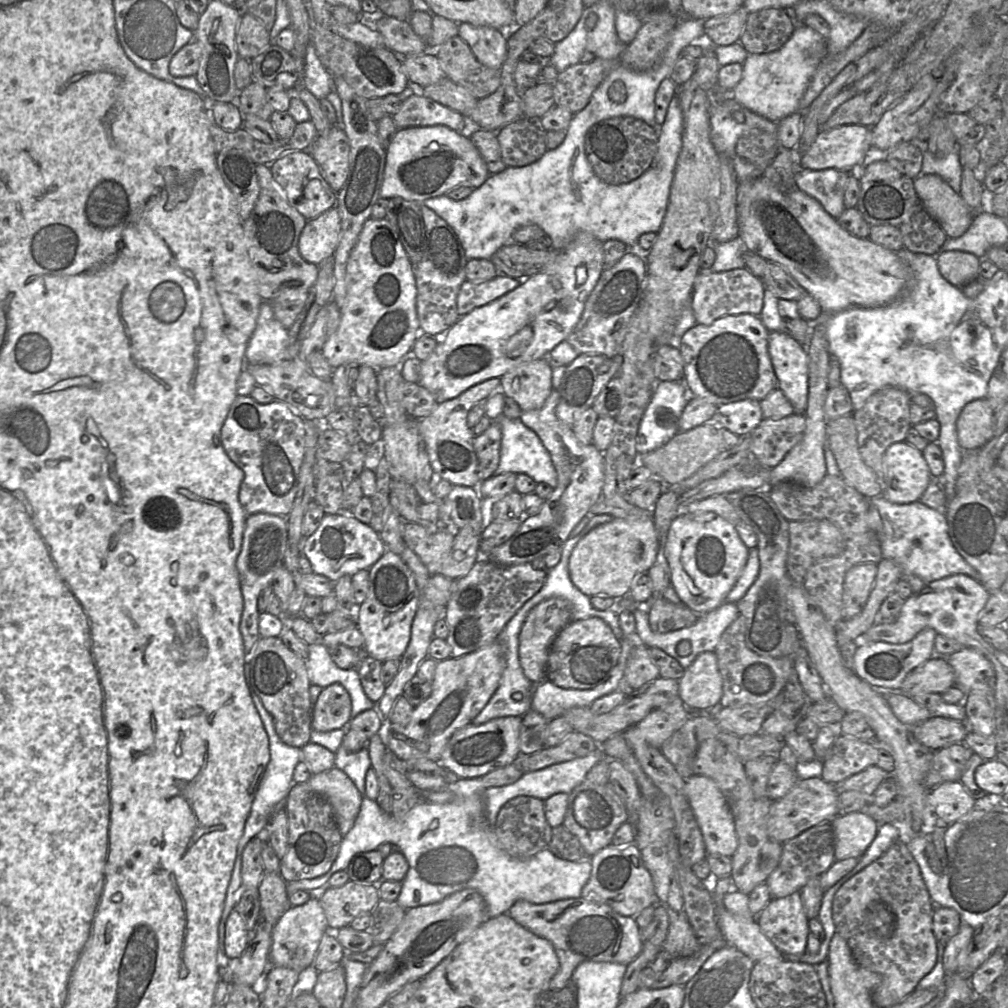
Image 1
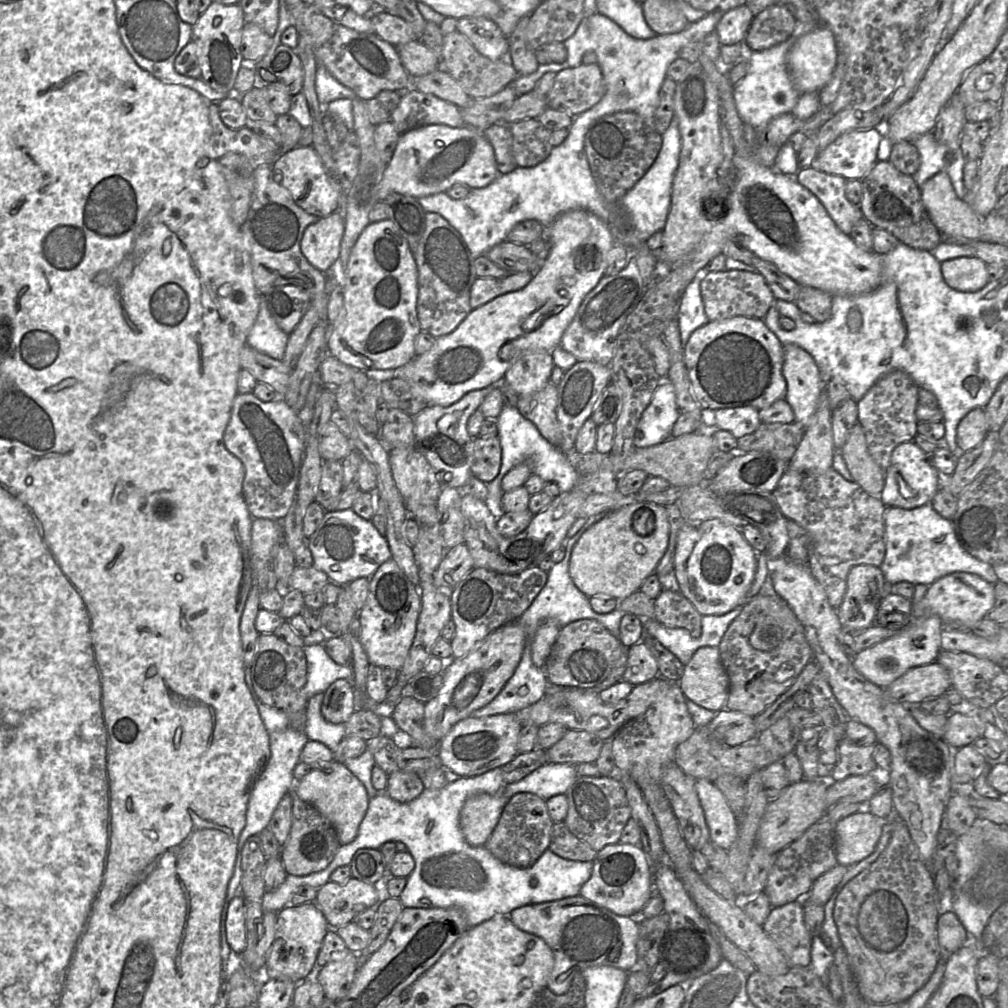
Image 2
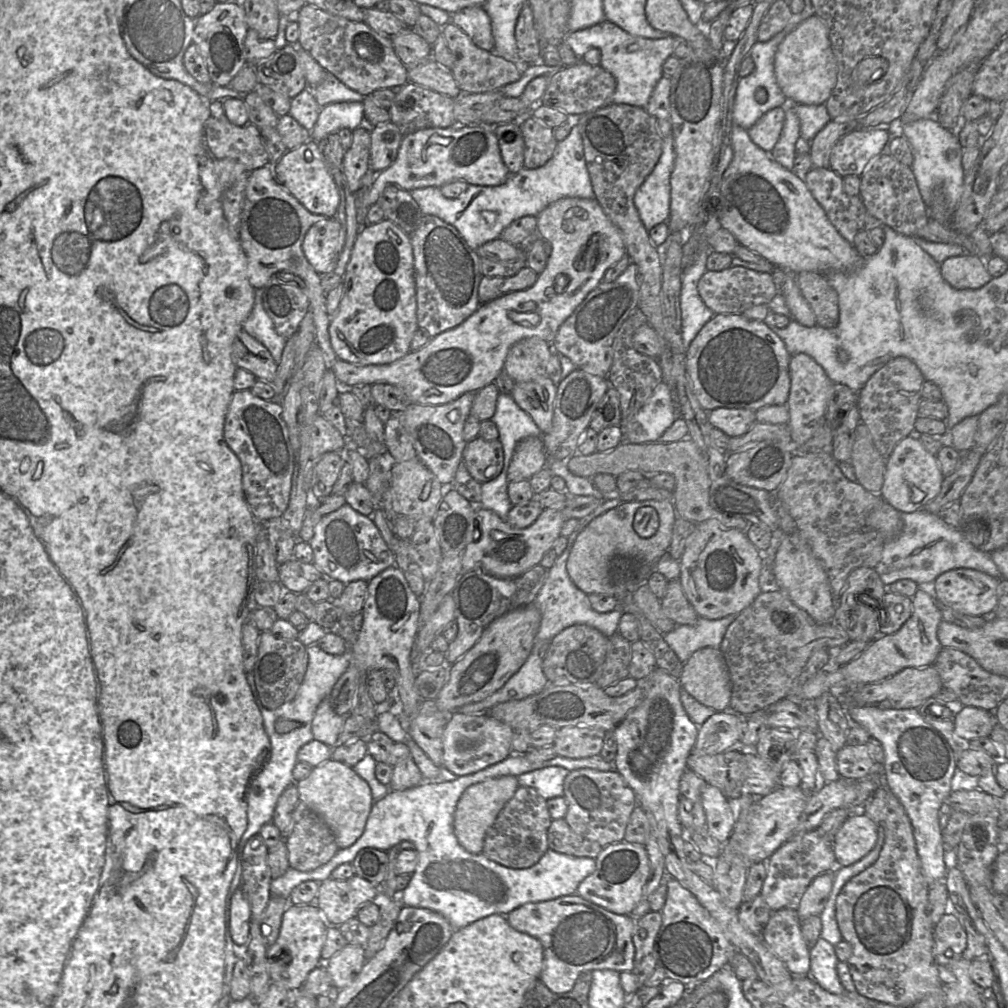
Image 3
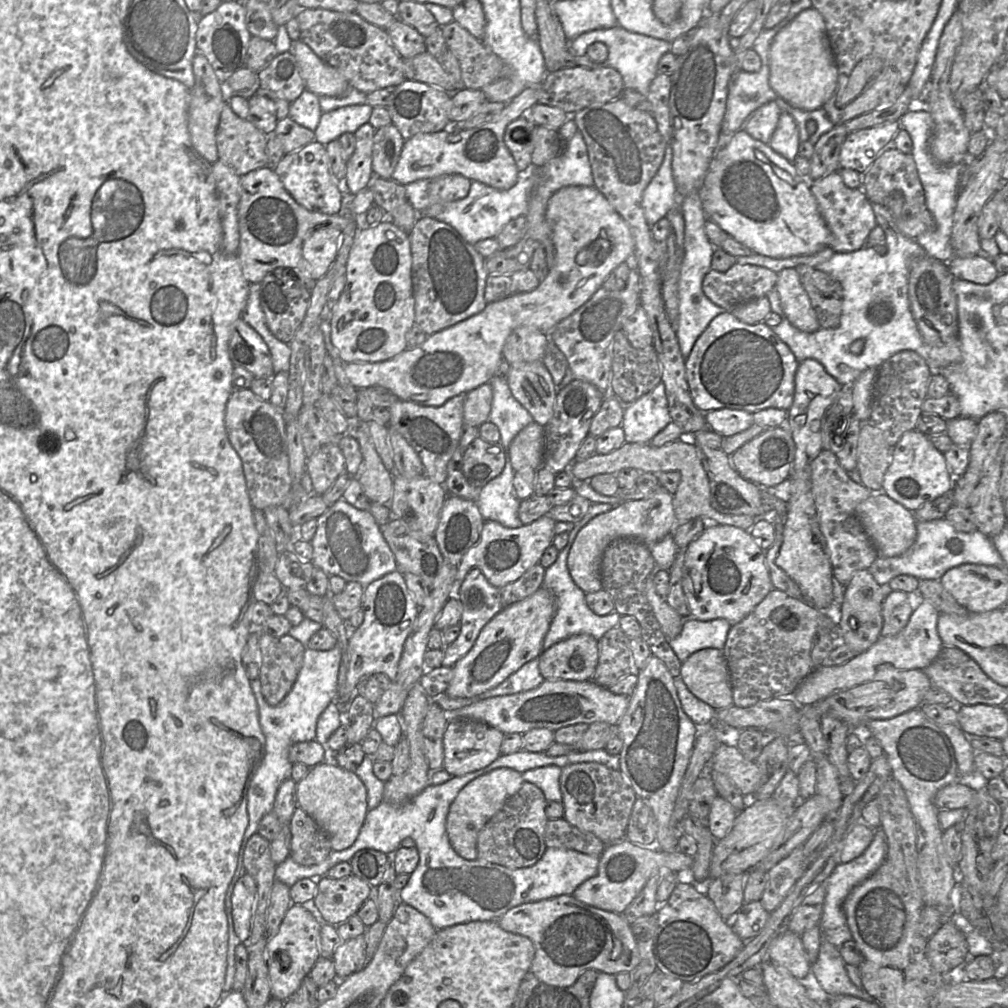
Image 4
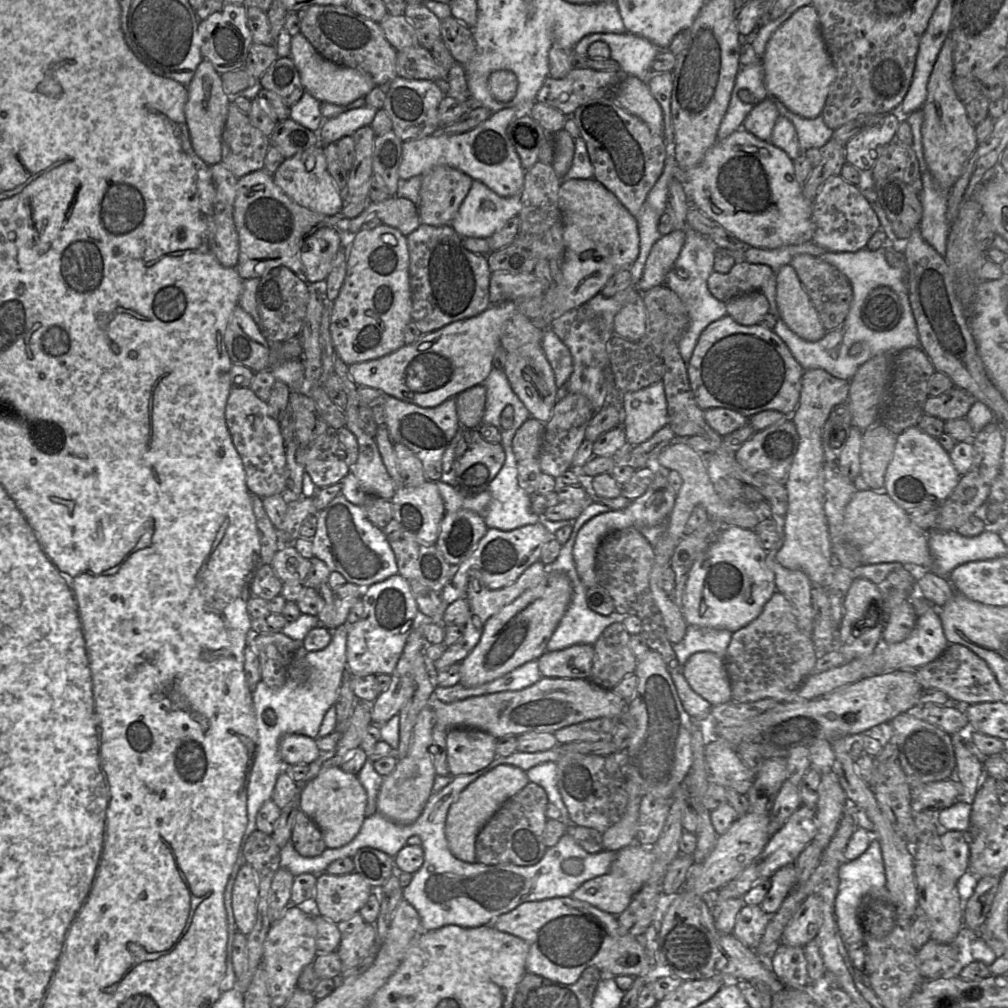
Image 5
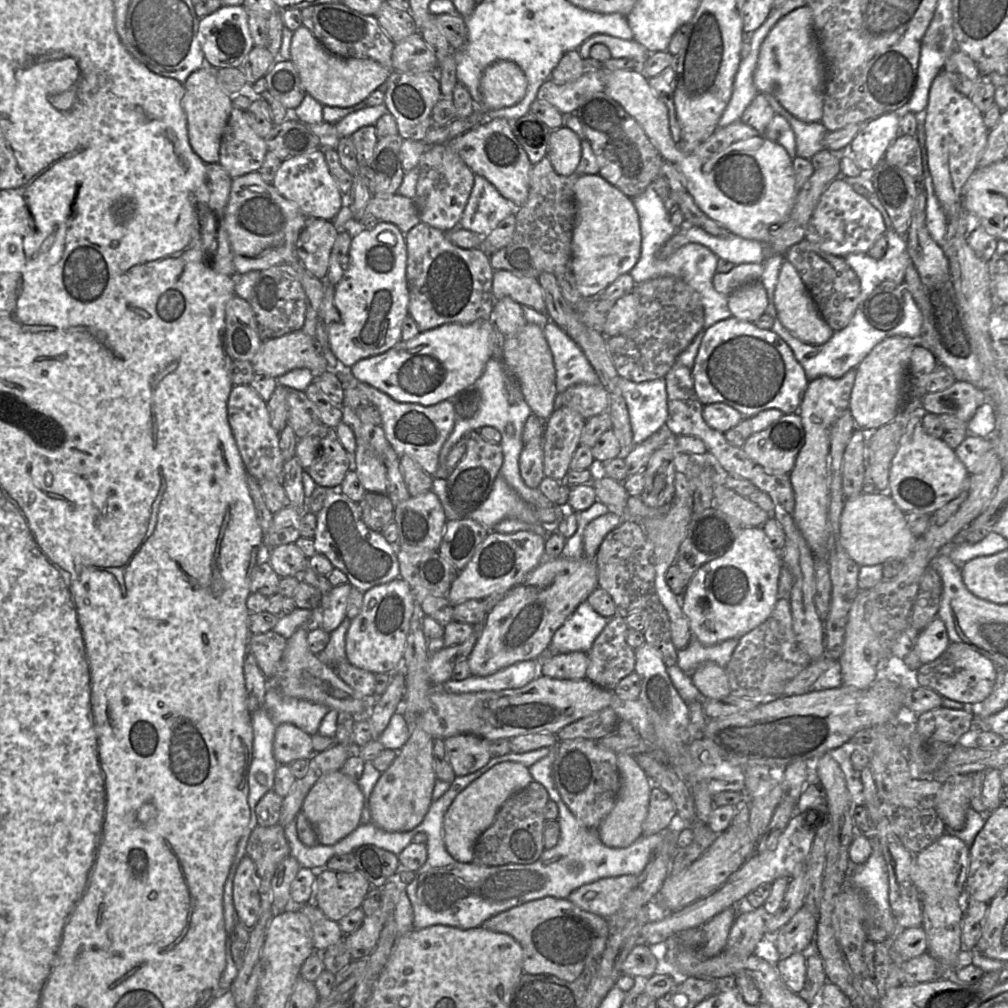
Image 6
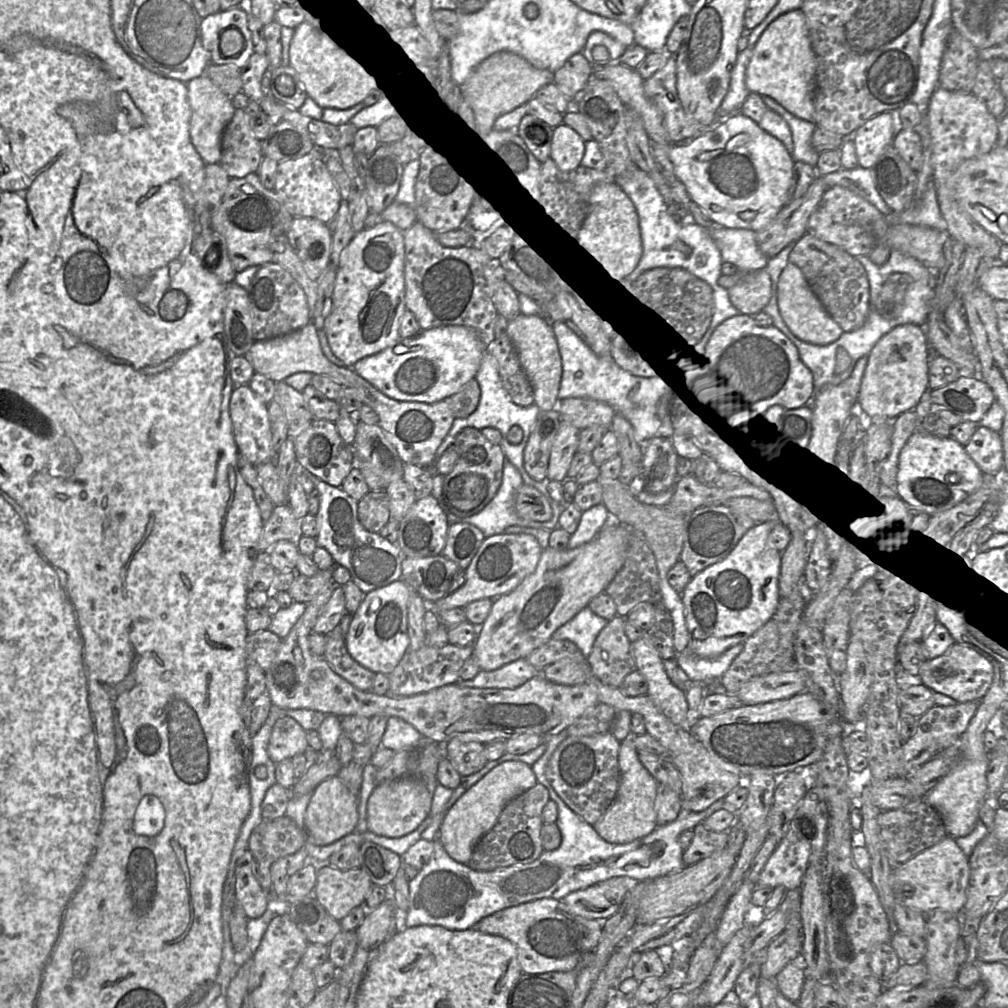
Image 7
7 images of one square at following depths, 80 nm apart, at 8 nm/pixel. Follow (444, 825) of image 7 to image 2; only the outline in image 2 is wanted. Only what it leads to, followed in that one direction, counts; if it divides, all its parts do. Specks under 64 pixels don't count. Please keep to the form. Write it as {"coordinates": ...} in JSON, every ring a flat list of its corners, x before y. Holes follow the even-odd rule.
{"coordinates":[[503,788,495,794,480,793,466,800,460,812,460,828,468,844,486,844,508,801]]}

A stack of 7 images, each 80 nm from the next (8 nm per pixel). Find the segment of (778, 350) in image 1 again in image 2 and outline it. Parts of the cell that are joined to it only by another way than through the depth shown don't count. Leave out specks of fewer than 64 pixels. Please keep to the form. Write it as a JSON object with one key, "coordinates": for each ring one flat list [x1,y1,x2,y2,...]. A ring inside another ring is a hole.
{"coordinates":[[787,344,783,345,783,352,782,374,786,380,786,395,784,399,792,408,795,421,806,429,816,411,818,400,822,392,825,391,826,383,814,359,807,351,798,345]]}

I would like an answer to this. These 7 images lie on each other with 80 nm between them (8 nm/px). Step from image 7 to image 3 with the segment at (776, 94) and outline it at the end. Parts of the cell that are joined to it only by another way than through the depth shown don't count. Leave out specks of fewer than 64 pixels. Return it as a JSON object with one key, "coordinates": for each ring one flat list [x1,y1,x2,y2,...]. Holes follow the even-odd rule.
{"coordinates":[[813,14,785,36,774,57,775,77,788,103,825,104,837,80,837,62,824,21]]}

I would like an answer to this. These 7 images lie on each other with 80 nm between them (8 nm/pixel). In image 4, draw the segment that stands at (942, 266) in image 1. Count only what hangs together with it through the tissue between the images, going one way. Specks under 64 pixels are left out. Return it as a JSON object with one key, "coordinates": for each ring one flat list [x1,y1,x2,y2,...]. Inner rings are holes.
{"coordinates":[[983,253,972,257,953,257,947,265,954,278,976,284,989,284,999,275,993,259]]}

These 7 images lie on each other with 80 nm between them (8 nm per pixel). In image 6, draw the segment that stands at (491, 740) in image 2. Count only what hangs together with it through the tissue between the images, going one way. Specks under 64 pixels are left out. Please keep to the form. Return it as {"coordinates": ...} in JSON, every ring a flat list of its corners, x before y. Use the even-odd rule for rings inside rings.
{"coordinates":[[469,734,444,739,448,761,456,776,465,776,484,767,492,758,490,741]]}

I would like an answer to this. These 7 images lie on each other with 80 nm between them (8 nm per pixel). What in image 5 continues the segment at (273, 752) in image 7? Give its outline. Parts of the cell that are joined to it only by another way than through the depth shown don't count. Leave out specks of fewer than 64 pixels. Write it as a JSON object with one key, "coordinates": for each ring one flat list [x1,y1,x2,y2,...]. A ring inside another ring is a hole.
{"coordinates":[[299,734,284,735,279,750,285,765,310,764,321,754,315,739]]}

